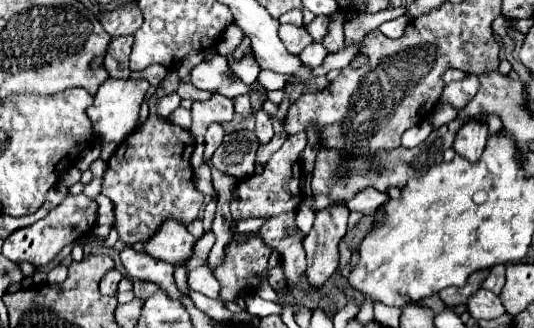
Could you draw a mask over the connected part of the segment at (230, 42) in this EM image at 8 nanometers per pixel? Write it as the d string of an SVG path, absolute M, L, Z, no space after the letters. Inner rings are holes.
M232 23L228 29L226 29L226 35L222 35L222 43L218 45L218 53L220 55L228 55L230 51L234 51L234 47L240 45L240 39L242 39L242 31L238 31L238 27Z

